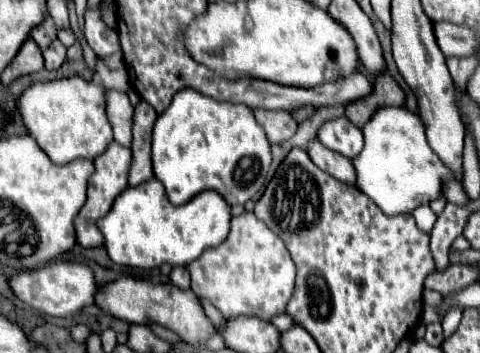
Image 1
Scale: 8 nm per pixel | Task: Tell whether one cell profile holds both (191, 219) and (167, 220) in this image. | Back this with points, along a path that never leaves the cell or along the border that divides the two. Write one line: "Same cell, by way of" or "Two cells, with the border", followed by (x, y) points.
Same cell, by way of (179, 215)

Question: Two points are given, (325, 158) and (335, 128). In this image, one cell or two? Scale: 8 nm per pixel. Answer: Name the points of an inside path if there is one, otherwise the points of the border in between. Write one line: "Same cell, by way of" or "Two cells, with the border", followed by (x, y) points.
Two cells, with the border (317, 139), (320, 140), (322, 145), (351, 160)

